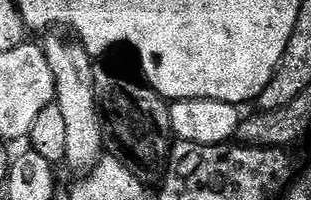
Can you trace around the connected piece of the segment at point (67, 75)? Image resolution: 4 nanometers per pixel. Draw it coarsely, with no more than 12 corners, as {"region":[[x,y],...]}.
{"region":[[47,37],[65,165],[92,169],[105,147],[96,66],[84,45]]}

